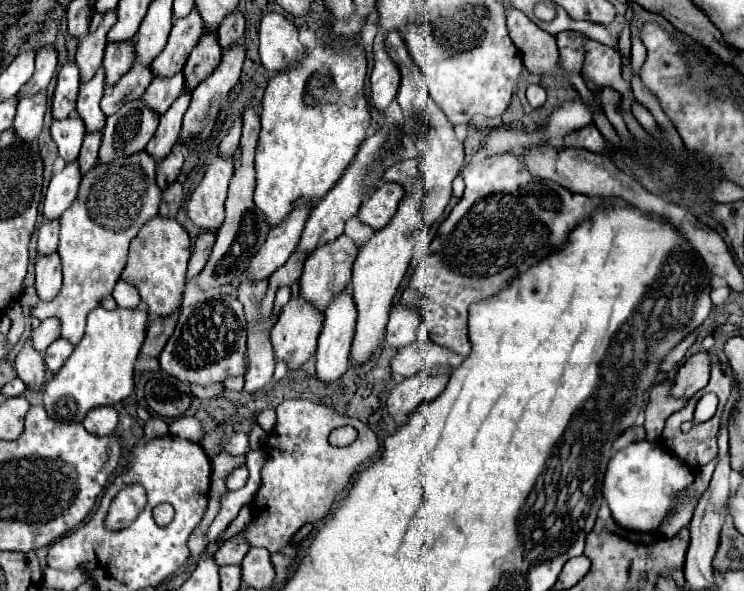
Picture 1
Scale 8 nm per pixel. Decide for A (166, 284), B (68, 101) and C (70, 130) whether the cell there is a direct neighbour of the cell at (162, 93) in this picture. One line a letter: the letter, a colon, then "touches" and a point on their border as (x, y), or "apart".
A: apart
B: apart
C: apart

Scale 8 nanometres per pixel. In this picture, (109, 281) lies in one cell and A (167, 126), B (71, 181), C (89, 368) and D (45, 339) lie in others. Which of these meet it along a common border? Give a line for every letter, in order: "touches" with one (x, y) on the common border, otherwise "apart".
A: touches (150, 156)
B: touches (74, 198)
C: touches (85, 324)
D: touches (58, 324)

